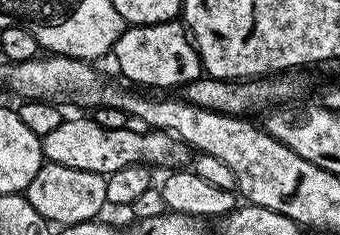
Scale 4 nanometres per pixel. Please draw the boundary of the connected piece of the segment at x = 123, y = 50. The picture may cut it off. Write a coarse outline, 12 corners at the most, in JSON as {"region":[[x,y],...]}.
{"region":[[124,27],[113,49],[124,81],[182,89],[204,75],[186,27]]}

